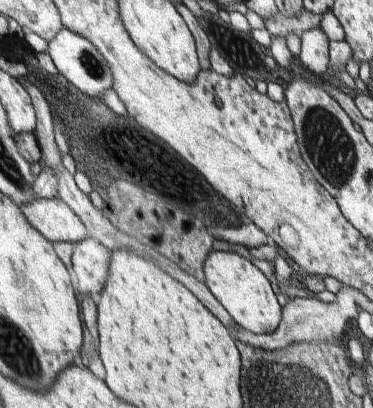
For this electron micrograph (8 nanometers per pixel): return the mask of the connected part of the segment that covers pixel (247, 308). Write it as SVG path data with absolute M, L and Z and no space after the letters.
M212 250L205 260L204 274L206 286L237 324L258 335L272 334L279 328L282 306L268 278L250 260L236 252Z

